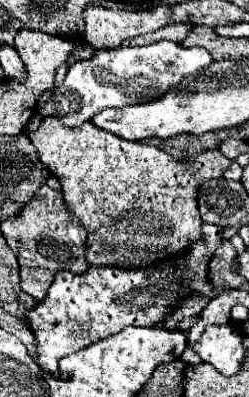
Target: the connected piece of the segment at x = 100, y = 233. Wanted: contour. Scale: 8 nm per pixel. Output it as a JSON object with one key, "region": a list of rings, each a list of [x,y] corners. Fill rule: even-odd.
{"region":[[[47,117],[41,121],[39,129],[27,133],[33,147],[39,153],[39,161],[57,177],[61,183],[61,191],[69,211],[81,221],[87,231],[87,253],[85,259],[89,265],[105,265],[105,267],[121,267],[121,269],[143,269],[159,263],[163,257],[177,257],[189,251],[191,243],[201,241],[201,217],[197,209],[197,185],[201,181],[221,177],[223,171],[231,165],[227,157],[223,157],[217,149],[201,151],[191,159],[175,159],[169,153],[145,145],[125,141],[105,129],[95,127],[93,123],[85,123],[77,129],[65,129],[57,117]]]}

